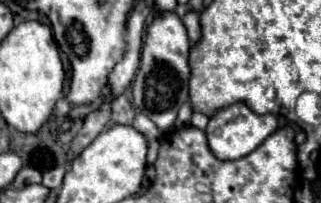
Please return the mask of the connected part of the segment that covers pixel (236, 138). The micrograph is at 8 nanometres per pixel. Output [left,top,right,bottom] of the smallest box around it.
[206,103,278,161]

